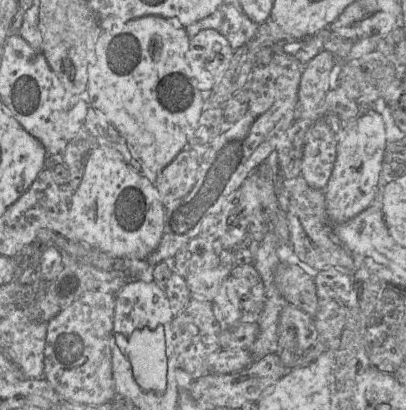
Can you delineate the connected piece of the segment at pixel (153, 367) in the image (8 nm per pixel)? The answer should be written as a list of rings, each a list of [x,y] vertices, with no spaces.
[[[162,325],[156,329],[137,329],[127,338],[125,355],[131,362],[138,386],[149,392],[160,393],[167,383],[167,356]]]

